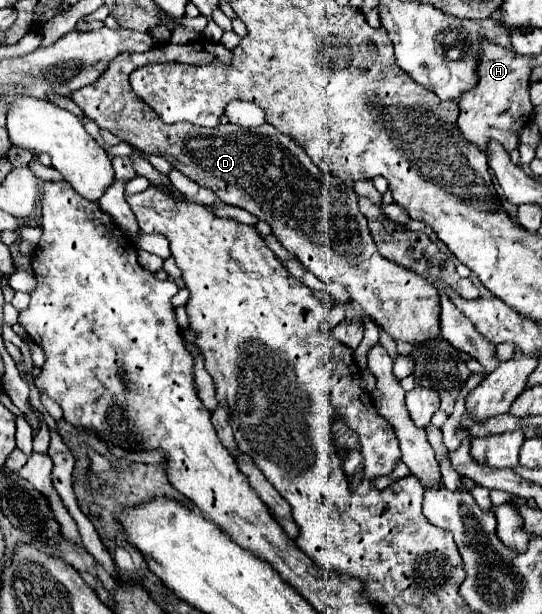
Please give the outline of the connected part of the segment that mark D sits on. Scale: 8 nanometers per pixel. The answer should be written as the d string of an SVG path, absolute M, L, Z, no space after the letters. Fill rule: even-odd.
M196 40L194 44L184 44L184 46L160 44L160 46L154 46L154 50L148 50L148 52L144 52L144 54L136 54L136 52L124 54L124 56L118 56L118 58L114 58L114 60L110 62L108 70L104 72L98 81L93 85L85 86L78 91L72 92L70 98L72 98L72 102L74 102L76 106L80 106L80 110L84 112L84 118L94 120L100 128L110 130L112 134L120 136L120 140L124 140L124 142L136 146L136 148L142 150L142 152L156 154L156 156L164 156L170 164L174 164L176 170L180 170L182 174L186 174L186 176L192 178L194 182L198 182L200 186L210 188L222 202L226 202L226 204L230 204L230 206L244 208L244 210L248 210L250 214L254 214L258 220L264 220L264 222L272 228L272 234L280 240L280 244L282 244L288 252L292 252L292 254L306 266L306 270L310 270L312 274L316 274L316 276L318 276L322 282L326 282L326 284L330 284L330 282L344 284L346 290L348 290L348 294L350 294L350 298L352 298L352 302L356 302L356 304L366 312L366 316L374 318L374 322L376 322L382 330L386 330L386 332L392 336L392 340L396 340L396 342L408 342L408 344L422 344L422 342L426 342L428 338L438 336L438 312L440 312L440 306L438 306L438 290L436 290L428 280L424 280L422 276L418 276L416 272L412 272L412 270L408 270L408 268L400 268L398 264L394 264L394 262L390 262L390 260L386 260L384 256L378 254L376 244L374 244L374 240L372 240L372 236L370 236L370 232L368 232L368 224L366 224L364 216L362 216L360 210L358 210L358 196L356 196L356 192L354 192L354 188L352 188L350 184L342 184L342 182L338 182L336 178L332 178L332 176L320 172L320 168L316 168L316 164L308 158L308 154L306 154L292 138L284 136L282 132L278 132L278 130L276 130L274 126L270 126L270 124L266 124L266 126L256 126L256 128L244 128L244 126L216 126L216 128L204 128L204 126L196 126L196 124L188 124L188 122L164 124L164 122L156 116L156 112L152 112L152 108L148 108L148 104L144 104L144 102L132 92L130 82L128 82L128 76L132 74L132 70L136 70L136 68L140 68L140 66L146 66L146 64L154 64L154 62L168 62L168 58L180 58L180 62L184 62L184 64L210 64L212 60L220 60L220 62L226 62L226 64L228 64L228 62L232 60L232 52L230 52L228 48L224 48L222 44L214 44L214 42L208 42L208 40Z

